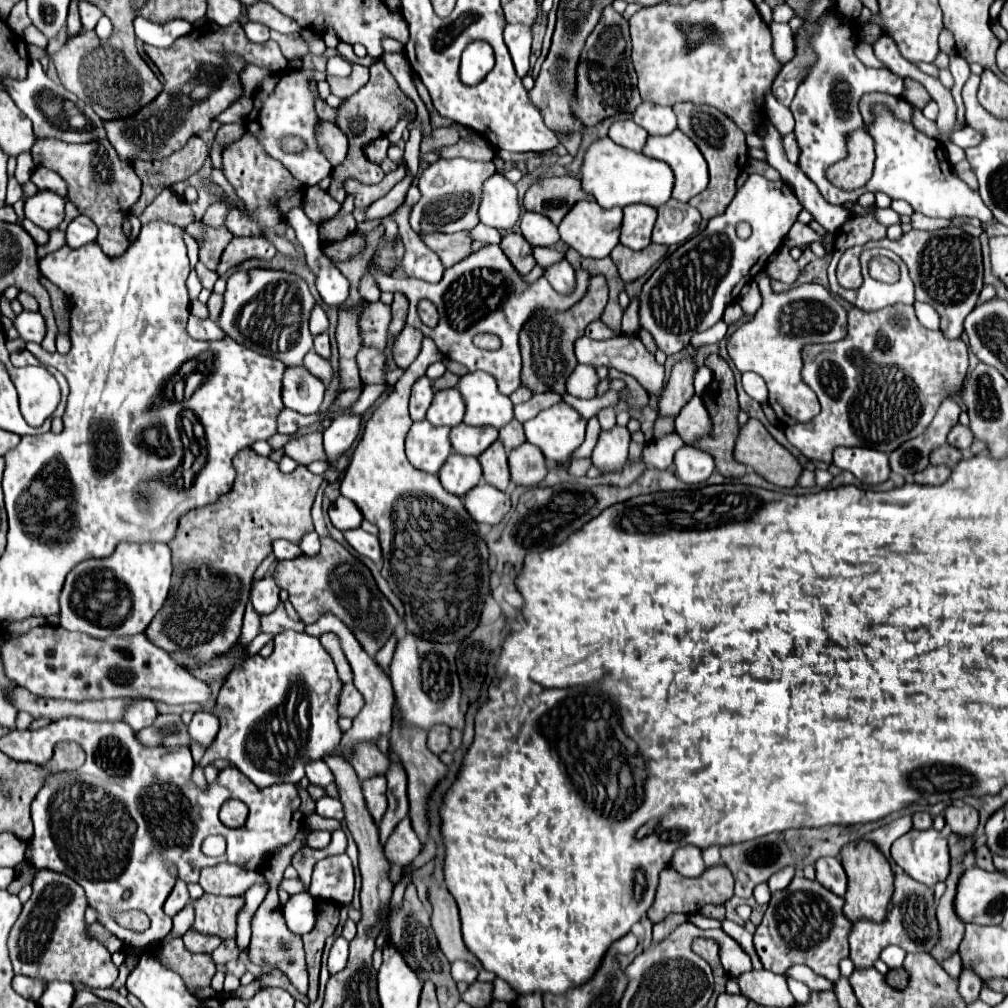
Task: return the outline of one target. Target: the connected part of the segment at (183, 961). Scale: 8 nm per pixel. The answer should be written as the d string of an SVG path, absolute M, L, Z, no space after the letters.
M181 938L169 942L169 944L155 944L151 948L155 954L161 956L163 964L167 964L173 972L177 972L185 986L195 992L197 988L205 988L211 984L211 978L215 974L215 962L209 954L193 954L189 952Z

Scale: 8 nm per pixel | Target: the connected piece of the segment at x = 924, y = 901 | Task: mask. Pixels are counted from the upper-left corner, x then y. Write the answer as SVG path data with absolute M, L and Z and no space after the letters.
M899 870L895 876L895 892L889 902L885 920L879 924L871 920L853 922L853 928L849 932L849 946L851 946L849 958L853 960L855 968L869 968L879 958L881 950L889 944L901 946L905 952L931 952L937 940L939 940L939 924L935 918L933 888L915 882L905 872Z

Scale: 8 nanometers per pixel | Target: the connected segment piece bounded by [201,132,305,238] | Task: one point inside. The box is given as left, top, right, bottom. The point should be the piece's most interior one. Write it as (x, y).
(267, 189)

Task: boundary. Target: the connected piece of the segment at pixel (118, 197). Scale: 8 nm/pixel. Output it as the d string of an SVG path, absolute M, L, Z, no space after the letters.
M55 138L37 140L31 148L33 162L57 172L67 182L67 200L77 206L77 210L89 216L99 228L97 244L109 258L121 256L129 248L129 240L123 234L123 222L131 206L139 200L141 180L137 178L133 166L123 162L109 140L85 142L85 144L67 144Z

